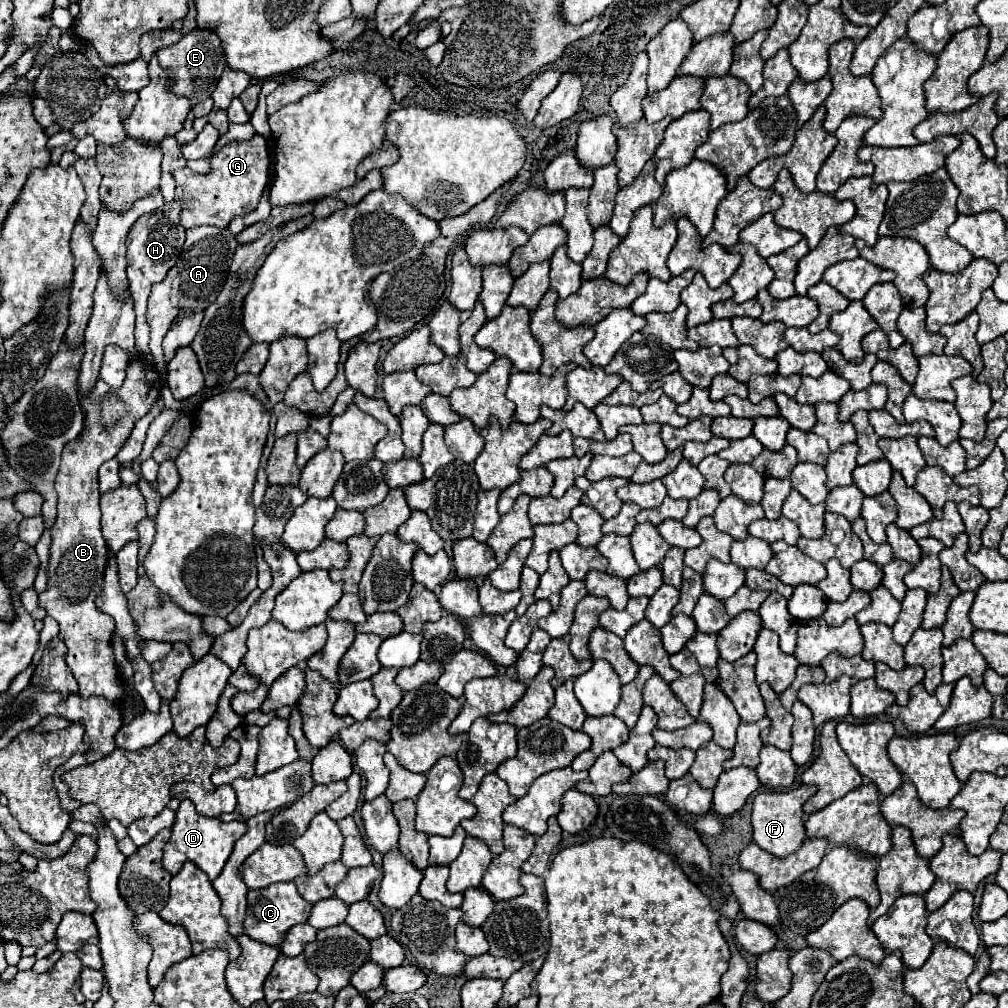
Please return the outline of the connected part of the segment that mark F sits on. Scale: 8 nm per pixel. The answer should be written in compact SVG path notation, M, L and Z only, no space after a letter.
M800 785L786 793L758 793L754 797L752 805L752 827L754 827L754 843L760 845L764 851L786 857L794 851L798 851L806 839L806 827L804 827L804 811L802 805L816 793L814 785Z

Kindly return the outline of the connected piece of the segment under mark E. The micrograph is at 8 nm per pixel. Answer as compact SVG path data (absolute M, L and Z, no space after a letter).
M194 29L192 33L182 37L176 45L160 49L156 53L156 57L158 57L158 63L162 65L162 69L170 71L170 75L168 75L170 81L172 81L170 91L174 95L188 97L192 107L212 95L212 91L216 89L216 83L220 81L220 75L226 67L224 65L224 53L220 49L220 39L216 37L214 31Z

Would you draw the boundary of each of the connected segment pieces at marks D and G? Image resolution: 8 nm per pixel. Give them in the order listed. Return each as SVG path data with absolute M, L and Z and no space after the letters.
M184 799L176 811L176 823L172 827L172 837L164 849L164 861L162 861L164 869L168 869L168 873L176 875L186 861L192 861L210 877L210 881L214 881L220 875L224 863L228 861L234 843L246 833L246 829L248 829L246 823L240 823L240 821L224 823L220 819L202 817L196 813L194 803Z
M256 135L250 141L230 141L212 157L212 171L208 175L198 175L192 169L184 167L174 171L176 179L176 201L180 205L180 223L184 229L212 225L212 227L228 227L232 217L250 213L268 183L270 173L270 157L266 149L266 141L262 135Z

